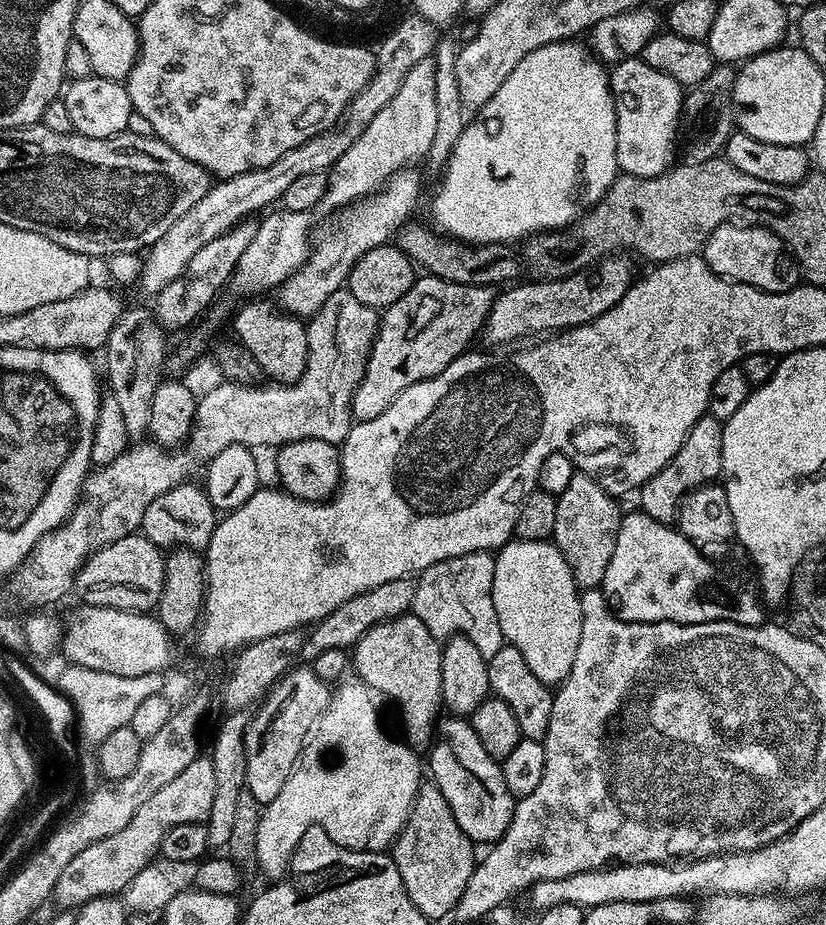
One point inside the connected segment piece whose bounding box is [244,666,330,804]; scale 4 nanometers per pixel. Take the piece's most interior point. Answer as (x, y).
(271, 752)

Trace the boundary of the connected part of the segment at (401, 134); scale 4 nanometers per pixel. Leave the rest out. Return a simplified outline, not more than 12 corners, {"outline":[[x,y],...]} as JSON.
{"outline":[[436,62],[402,78],[328,172],[343,209],[423,161],[434,142]]}

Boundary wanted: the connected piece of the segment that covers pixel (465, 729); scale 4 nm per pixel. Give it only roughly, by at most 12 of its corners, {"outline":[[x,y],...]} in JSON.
{"outline":[[471,723],[435,725],[426,768],[477,845],[503,838],[517,797]]}

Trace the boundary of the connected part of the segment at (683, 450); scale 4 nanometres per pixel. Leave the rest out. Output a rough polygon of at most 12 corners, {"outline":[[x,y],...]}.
{"outline":[[705,414],[638,489],[639,511],[677,523],[687,492],[722,470],[724,425]]}

